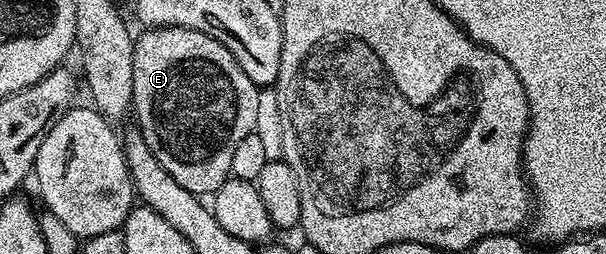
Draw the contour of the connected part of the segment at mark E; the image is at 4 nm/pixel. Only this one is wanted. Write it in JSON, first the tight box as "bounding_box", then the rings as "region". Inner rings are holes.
{"bounding_box":[132,26,261,194],"region":[[[167,26],[139,34],[134,40],[132,108],[142,138],[178,186],[197,194],[217,192],[231,177],[234,146],[256,130],[261,89],[210,34]]]}

